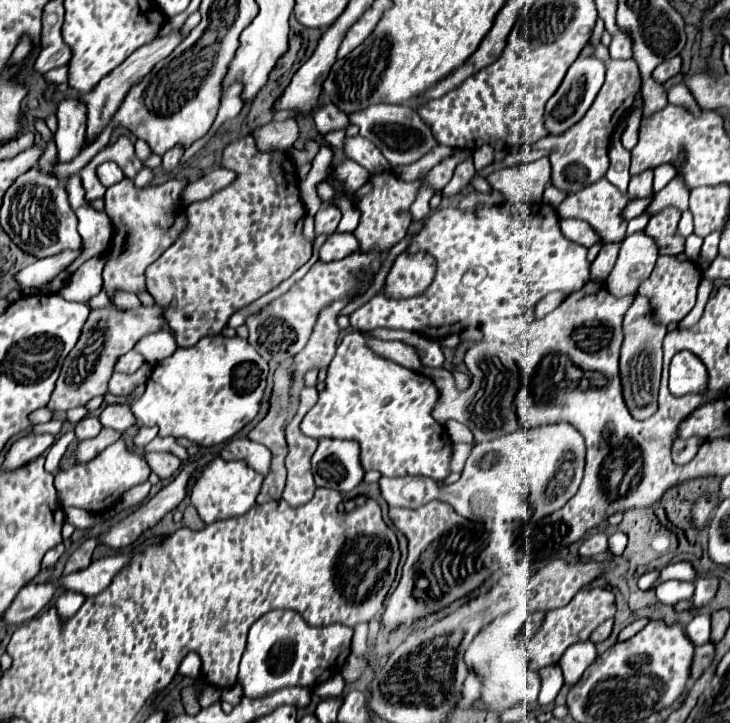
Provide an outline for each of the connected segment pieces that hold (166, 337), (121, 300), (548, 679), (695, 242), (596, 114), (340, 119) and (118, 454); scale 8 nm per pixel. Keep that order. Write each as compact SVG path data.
M164 328L158 330L158 332L154 332L154 334L146 334L144 338L140 338L134 344L134 350L138 354L142 354L152 364L160 362L162 358L168 358L170 354L174 354L176 348L178 348L176 338L172 336L170 330L164 330Z
M118 294L114 298L114 306L118 306L120 310L136 310L142 306L142 302L138 300L136 294Z
M548 666L544 670L540 670L540 678L542 678L542 690L540 690L540 696L538 696L538 702L542 706L548 706L554 702L556 694L560 692L562 688L562 670L560 666Z
M692 233L686 238L684 253L690 260L697 260L701 246L703 244L703 239Z
M604 44L596 46L596 58L600 58L606 66L606 82L602 90L598 92L594 104L586 112L586 116L574 124L570 130L566 130L560 136L546 136L534 144L534 148L550 150L550 164L552 164L552 184L566 192L574 194L576 190L582 190L584 186L590 186L598 180L602 180L610 168L608 158L608 146L614 134L614 128L622 114L626 114L640 90L640 72L638 64L634 60L612 60L610 52Z
M326 104L322 106L316 114L314 114L314 122L320 134L328 134L328 132L336 132L336 130L346 130L350 126L350 120L344 112L336 110L334 104Z
M120 438L112 446L108 446L104 452L100 452L94 460L76 466L76 470L66 470L56 474L56 490L62 506L76 506L76 508L88 508L94 512L110 510L120 494L124 494L128 488L138 486L146 482L150 476L150 466L144 462L140 452L128 452L124 440Z

